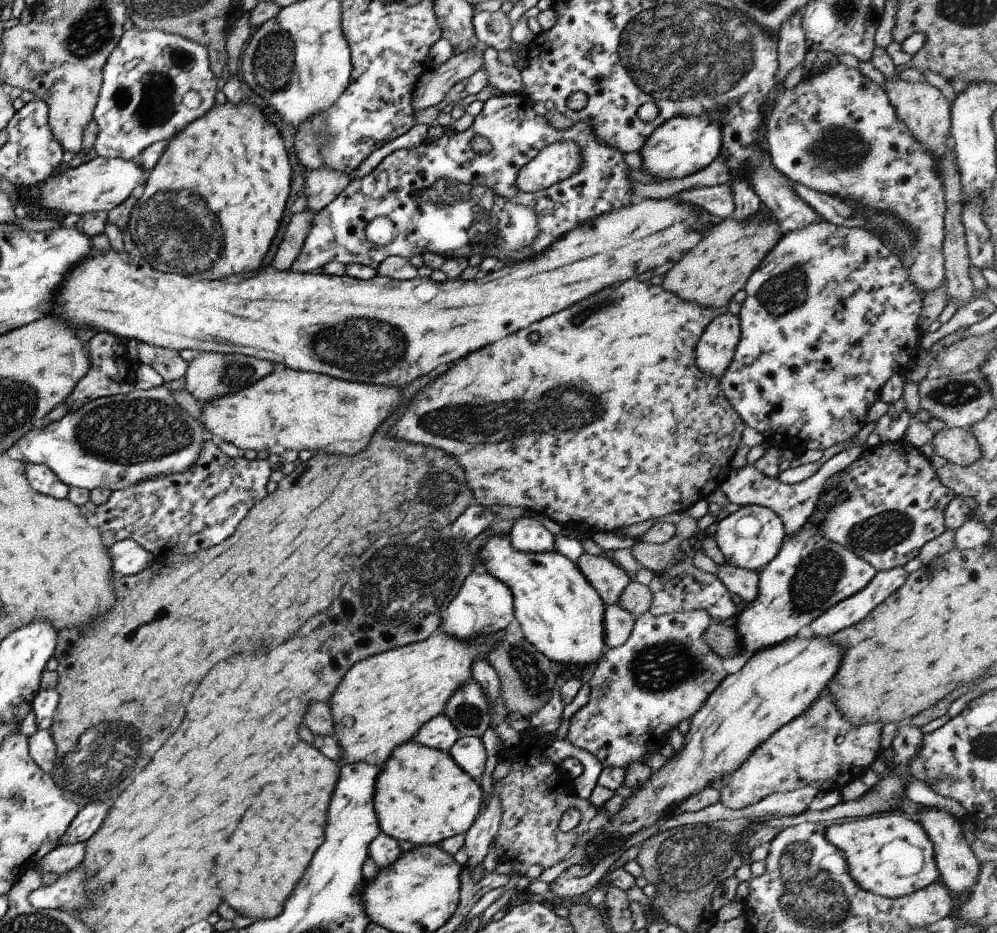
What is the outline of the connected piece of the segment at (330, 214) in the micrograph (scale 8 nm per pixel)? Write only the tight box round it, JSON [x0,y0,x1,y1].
[289,93,634,274]

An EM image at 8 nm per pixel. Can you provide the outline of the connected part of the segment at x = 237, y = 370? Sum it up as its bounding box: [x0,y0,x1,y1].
[184,352,275,404]

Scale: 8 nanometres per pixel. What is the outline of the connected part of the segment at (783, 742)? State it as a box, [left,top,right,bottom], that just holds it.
[719,692,882,811]

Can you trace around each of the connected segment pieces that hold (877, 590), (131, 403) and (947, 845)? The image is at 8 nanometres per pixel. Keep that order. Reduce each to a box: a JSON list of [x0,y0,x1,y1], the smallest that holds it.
[[809,567,907,636],[11,385,210,492],[917,807,979,894]]

